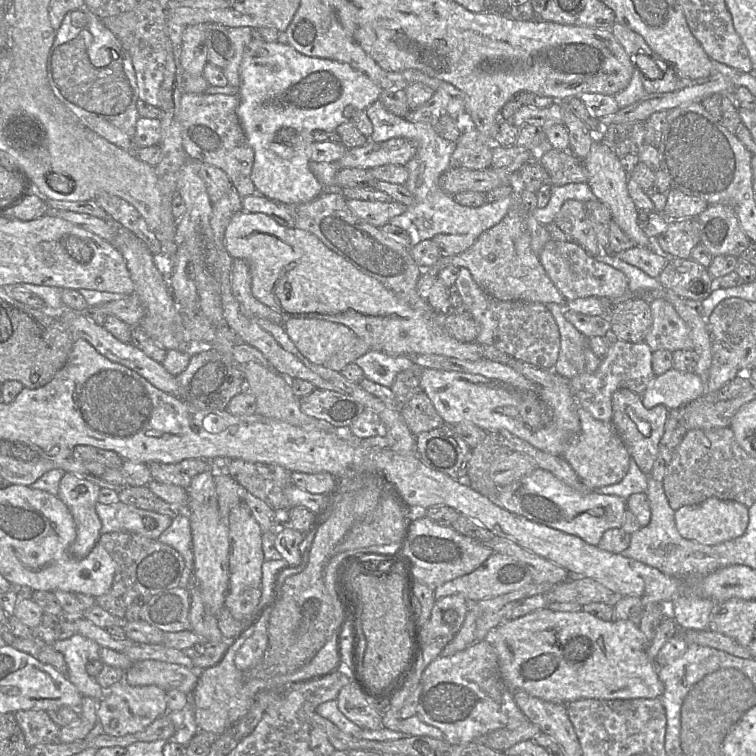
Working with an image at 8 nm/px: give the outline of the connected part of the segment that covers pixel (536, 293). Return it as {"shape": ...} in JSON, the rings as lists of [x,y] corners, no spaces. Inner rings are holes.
{"shape":[[[520,188],[515,203],[510,206],[503,219],[481,233],[474,244],[464,252],[441,257],[424,272],[438,275],[445,267],[452,265],[466,267],[478,286],[490,296],[502,301],[527,301],[541,304],[563,305],[565,298],[553,284],[538,256],[531,248],[531,236],[527,228],[527,211],[520,201]]]}

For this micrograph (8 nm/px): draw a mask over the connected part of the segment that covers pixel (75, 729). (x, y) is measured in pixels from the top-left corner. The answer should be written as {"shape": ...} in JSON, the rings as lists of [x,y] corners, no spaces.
{"shape":[[[84,696],[79,710],[78,721],[73,725],[60,727],[57,741],[61,743],[71,743],[85,739],[98,722],[98,705],[99,700]]]}

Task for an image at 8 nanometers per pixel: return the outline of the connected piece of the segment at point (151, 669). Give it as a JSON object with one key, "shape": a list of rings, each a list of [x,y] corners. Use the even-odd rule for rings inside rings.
{"shape":[[[140,660],[125,671],[124,680],[131,686],[155,685],[166,692],[176,689],[189,695],[196,686],[198,671],[175,663]]]}

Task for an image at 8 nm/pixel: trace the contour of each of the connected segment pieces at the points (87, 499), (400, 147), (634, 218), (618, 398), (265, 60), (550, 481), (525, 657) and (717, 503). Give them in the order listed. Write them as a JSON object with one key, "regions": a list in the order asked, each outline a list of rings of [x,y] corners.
{"regions":[[[[65,473],[60,481],[58,497],[69,508],[77,530],[77,537],[70,547],[70,554],[75,559],[85,558],[98,543],[102,534],[102,523],[96,512],[100,489],[101,488],[98,485],[73,473]]],[[[391,138],[383,142],[368,140],[363,146],[348,149],[337,165],[340,169],[372,169],[386,164],[405,166],[416,152],[417,145],[405,138]]],[[[595,139],[588,155],[583,161],[588,172],[587,183],[597,200],[604,203],[609,208],[612,220],[636,243],[636,246],[651,248],[650,238],[638,224],[639,210],[634,205],[627,188],[629,173],[623,169],[620,158],[609,147],[598,139]]],[[[628,389],[616,390],[612,394],[611,401],[613,427],[625,444],[631,458],[643,473],[649,475],[659,451],[669,409],[664,405],[647,409],[642,404],[641,396]]],[[[252,39],[244,50],[240,65],[237,114],[254,150],[251,180],[257,192],[276,203],[285,204],[307,203],[319,197],[325,187],[309,168],[311,145],[315,141],[313,132],[335,131],[337,126],[352,118],[352,108],[355,112],[365,111],[379,99],[382,91],[367,75],[347,63],[306,56],[287,43]]],[[[539,468],[500,488],[496,504],[528,520],[577,536],[594,546],[599,544],[607,530],[621,528],[626,511],[626,502],[619,496],[598,491],[582,494],[564,484],[549,471]]],[[[545,607],[504,621],[490,631],[486,640],[497,653],[501,677],[512,693],[525,691],[542,700],[562,704],[580,699],[653,699],[664,693],[658,667],[647,655],[650,642],[639,626],[630,621],[603,621],[583,610],[559,612]]],[[[708,498],[696,505],[683,506],[674,513],[679,534],[702,545],[713,546],[742,536],[748,526],[748,508],[732,500]]]]}

